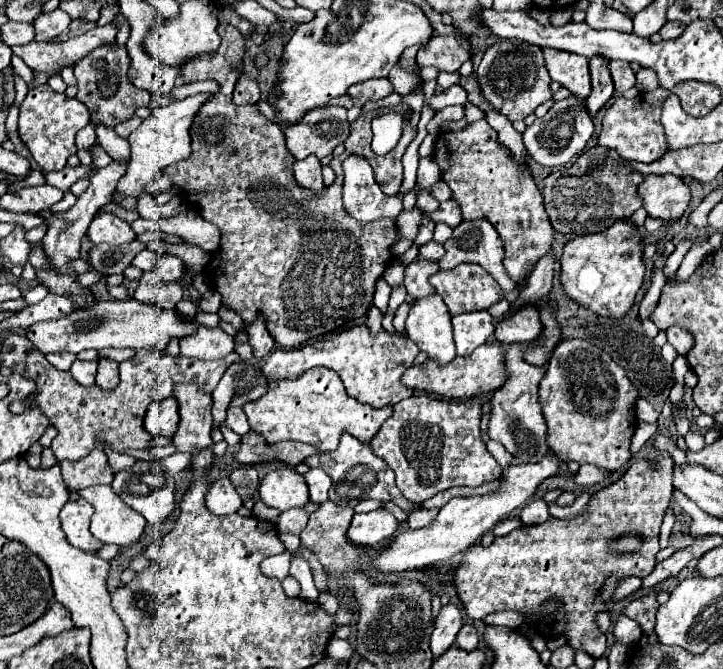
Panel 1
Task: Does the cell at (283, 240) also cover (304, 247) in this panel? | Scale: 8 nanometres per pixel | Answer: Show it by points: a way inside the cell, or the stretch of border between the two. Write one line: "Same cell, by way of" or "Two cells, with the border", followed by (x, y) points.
Same cell, by way of (294, 245)

